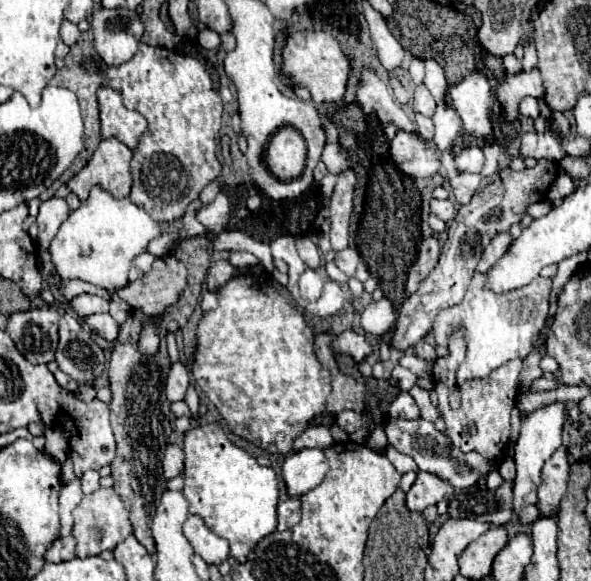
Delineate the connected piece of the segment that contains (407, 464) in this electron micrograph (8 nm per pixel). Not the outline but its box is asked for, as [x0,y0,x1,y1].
[386,447,416,469]

